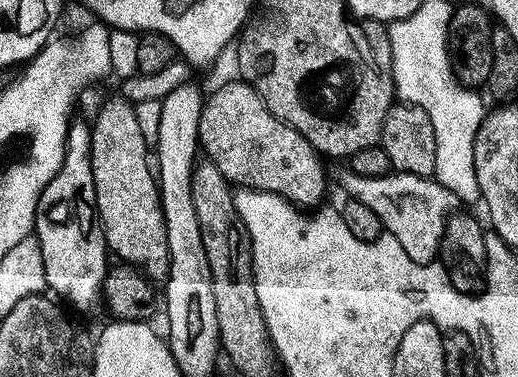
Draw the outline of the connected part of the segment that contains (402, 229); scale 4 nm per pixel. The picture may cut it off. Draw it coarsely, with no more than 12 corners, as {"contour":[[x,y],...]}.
{"contour":[[342,172],[415,263],[438,260],[456,195],[433,177]]}

